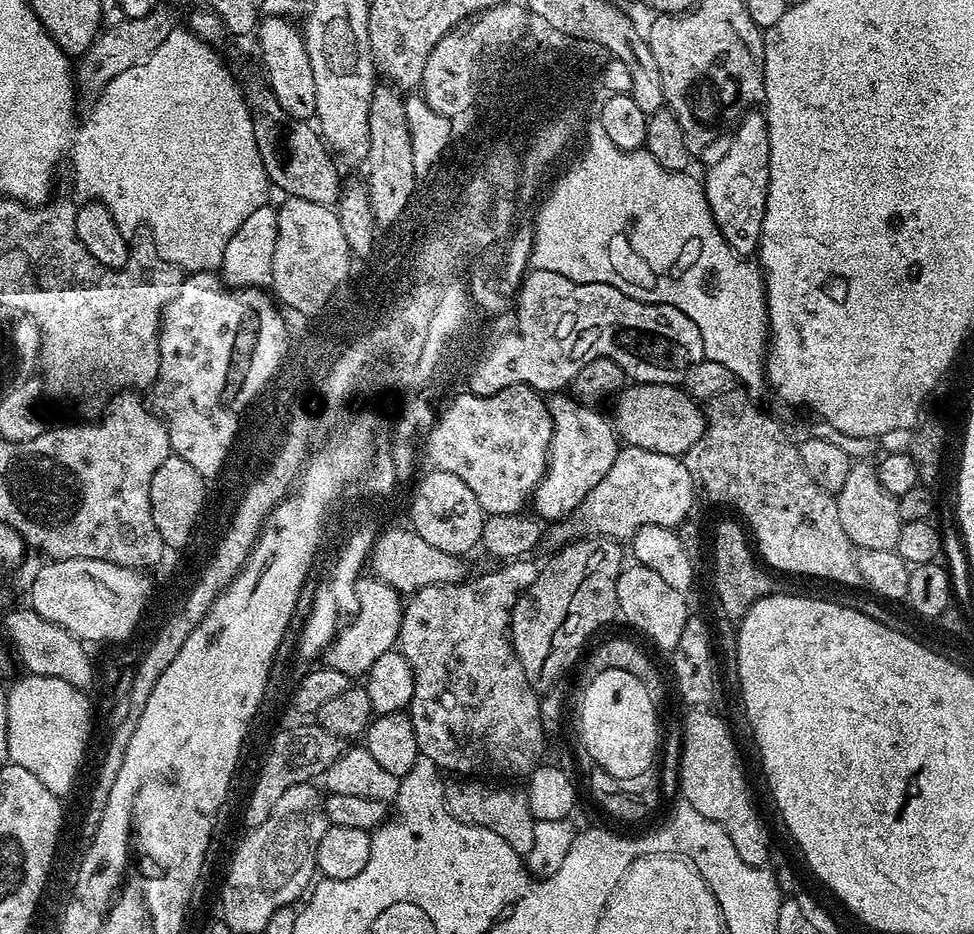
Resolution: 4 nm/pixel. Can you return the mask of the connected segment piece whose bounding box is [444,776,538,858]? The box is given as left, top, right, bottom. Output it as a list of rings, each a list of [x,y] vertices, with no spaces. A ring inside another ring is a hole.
[[[472,776],[449,779],[444,786],[444,801],[447,809],[459,821],[494,830],[520,857],[525,858],[533,849],[538,823],[530,812],[528,791],[523,787],[494,784],[497,783]]]

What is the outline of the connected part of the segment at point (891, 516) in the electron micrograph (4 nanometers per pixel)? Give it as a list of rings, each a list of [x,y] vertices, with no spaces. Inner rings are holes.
[[[853,463],[850,474],[846,474],[846,482],[842,482],[842,490],[835,493],[835,497],[842,530],[846,530],[850,542],[857,549],[895,549],[902,523],[898,514],[898,499],[882,490],[882,482],[878,482],[878,474],[871,463]]]

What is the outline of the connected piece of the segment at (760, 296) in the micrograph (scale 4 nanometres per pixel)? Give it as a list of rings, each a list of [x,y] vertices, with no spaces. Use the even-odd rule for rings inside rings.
[[[592,122],[587,125],[586,137],[588,141],[584,144],[584,153],[580,160],[576,160],[556,181],[552,184],[552,189],[548,192],[548,197],[544,201],[539,201],[538,207],[534,212],[535,232],[533,234],[533,250],[531,258],[531,267],[538,270],[550,270],[562,274],[579,284],[605,284],[620,288],[622,294],[626,294],[635,300],[650,302],[651,304],[669,304],[674,306],[674,310],[682,310],[686,318],[698,326],[698,334],[702,334],[704,343],[704,355],[707,359],[714,362],[722,362],[726,370],[732,372],[733,377],[743,387],[747,388],[749,393],[757,394],[763,388],[766,388],[766,349],[770,339],[768,331],[768,297],[764,295],[764,277],[761,269],[757,267],[751,259],[740,256],[722,238],[714,218],[710,214],[710,206],[706,202],[703,183],[692,176],[688,176],[687,171],[671,172],[666,170],[666,166],[658,166],[654,158],[644,148],[635,148],[632,151],[614,146],[610,142],[610,137],[606,135],[606,130],[598,122]]]

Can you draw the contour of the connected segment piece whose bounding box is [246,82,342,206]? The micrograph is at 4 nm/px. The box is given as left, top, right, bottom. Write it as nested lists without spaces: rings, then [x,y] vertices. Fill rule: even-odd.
[[[260,82],[252,89],[247,89],[246,99],[252,110],[258,154],[262,158],[269,185],[273,189],[281,188],[285,197],[306,198],[306,202],[335,205],[342,191],[342,179],[336,169],[337,161],[319,131],[311,123],[293,120],[288,116],[286,110],[278,106],[278,98],[274,98],[267,83]]]

